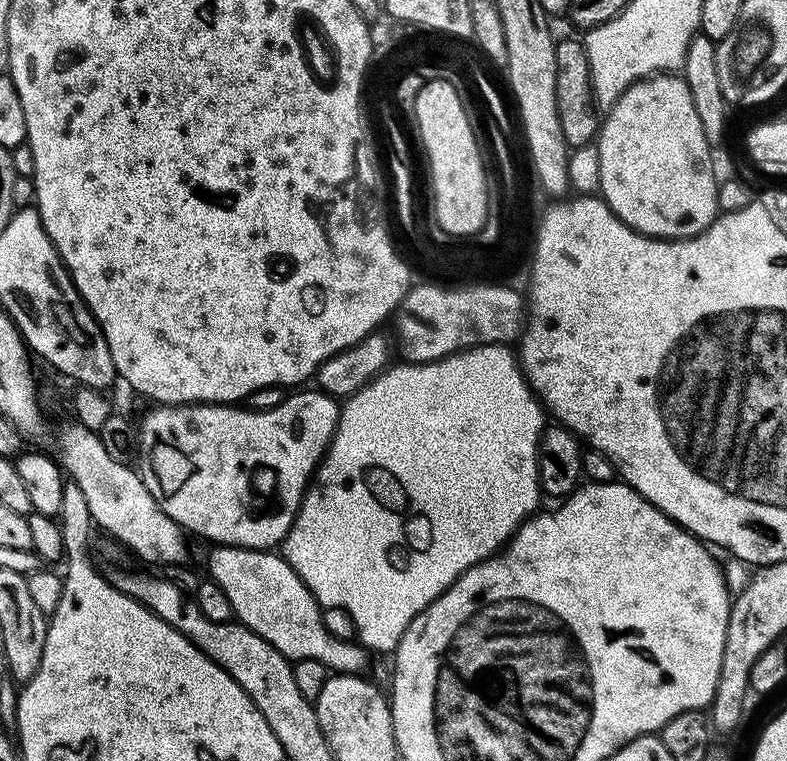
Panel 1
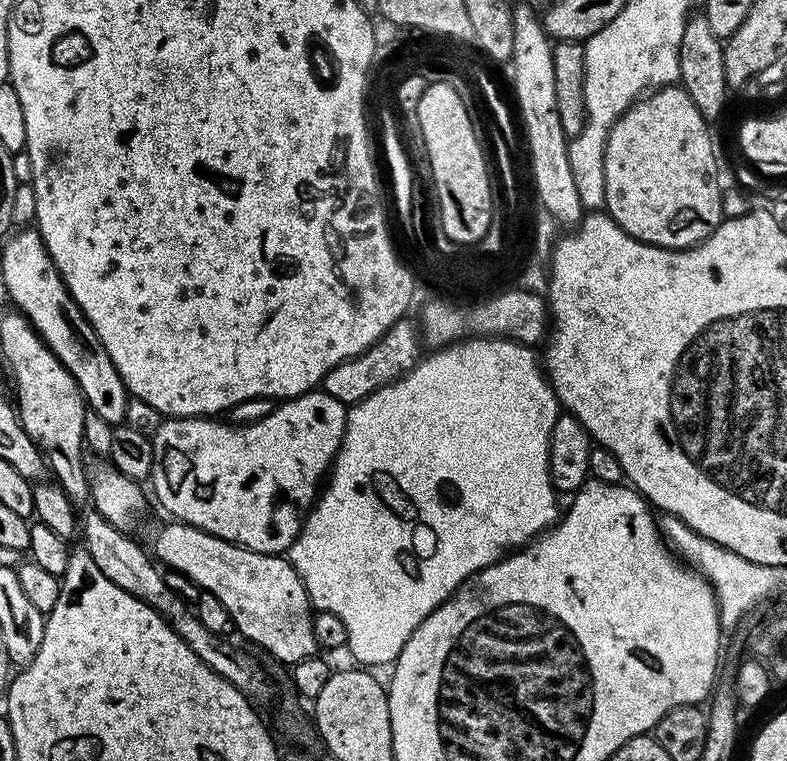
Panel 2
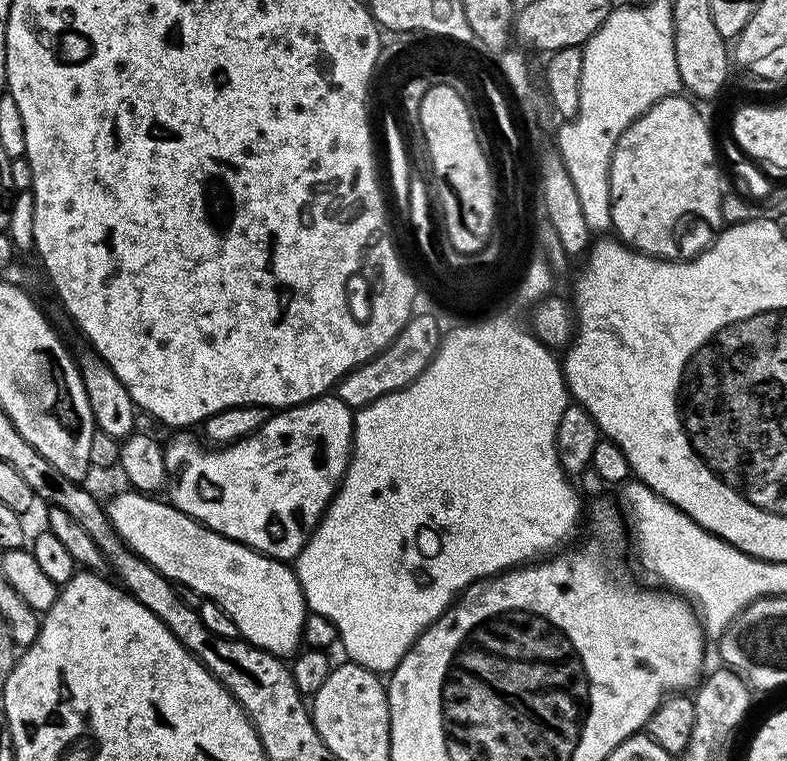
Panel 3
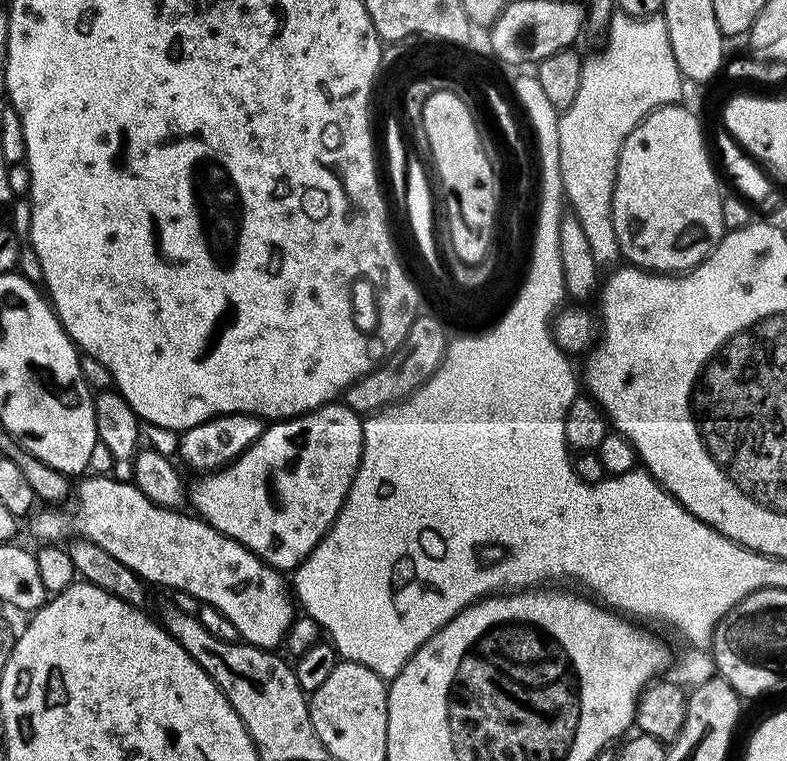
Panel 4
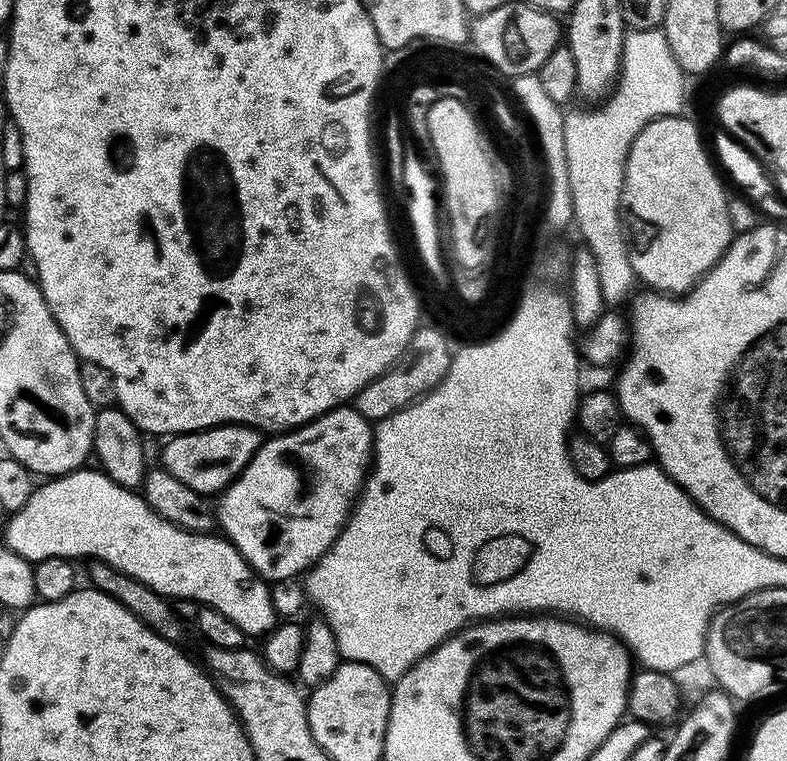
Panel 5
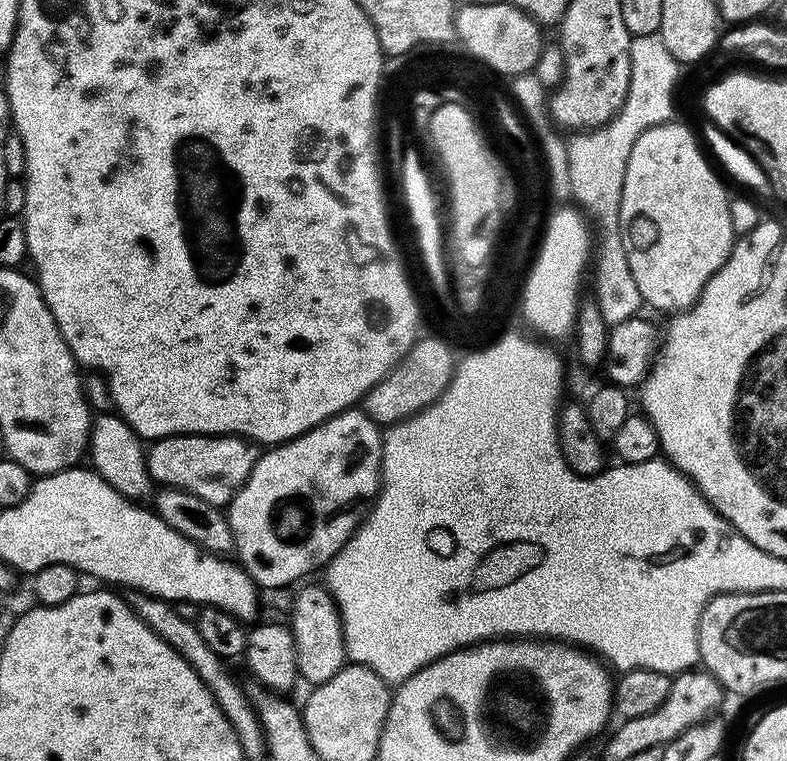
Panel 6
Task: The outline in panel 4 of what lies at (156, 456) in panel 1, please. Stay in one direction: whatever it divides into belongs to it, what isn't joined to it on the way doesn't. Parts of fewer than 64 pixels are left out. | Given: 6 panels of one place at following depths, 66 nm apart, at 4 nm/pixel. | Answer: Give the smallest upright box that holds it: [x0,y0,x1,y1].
[190,402,364,570]

